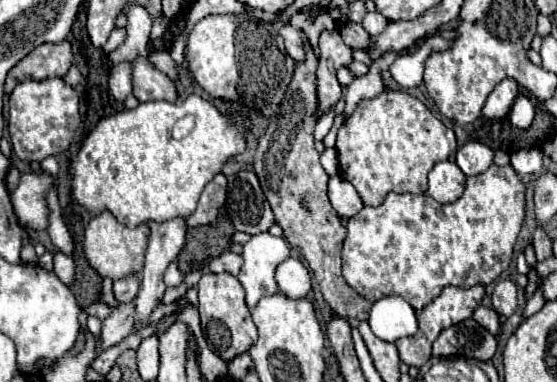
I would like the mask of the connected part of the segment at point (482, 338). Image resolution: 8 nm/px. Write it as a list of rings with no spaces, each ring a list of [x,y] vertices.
[[[472,318],[454,324],[434,340],[432,356],[434,358],[448,358],[448,356],[464,356],[476,360],[490,360],[496,352],[496,338],[482,330]]]

